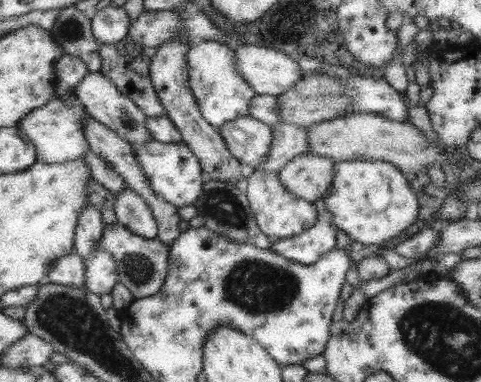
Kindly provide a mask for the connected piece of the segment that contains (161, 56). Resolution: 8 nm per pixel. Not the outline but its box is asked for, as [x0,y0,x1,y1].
[149,39,248,186]

